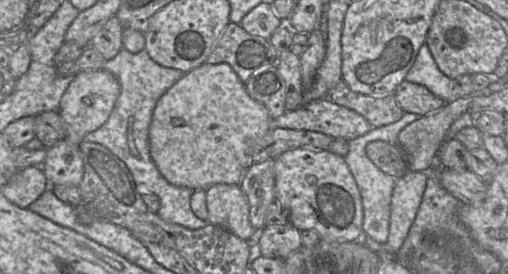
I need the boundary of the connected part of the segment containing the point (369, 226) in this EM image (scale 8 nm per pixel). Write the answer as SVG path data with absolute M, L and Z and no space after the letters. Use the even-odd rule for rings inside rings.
M404 112L403 116L396 122L372 128L370 131L355 139L348 140L348 152L343 157L361 195L363 207L363 232L379 245L384 245L389 232L390 223L390 204L392 191L397 177L381 171L367 156L366 146L368 143L382 140L390 144L397 144L397 137L400 130L406 125L417 120L420 116L414 113Z

